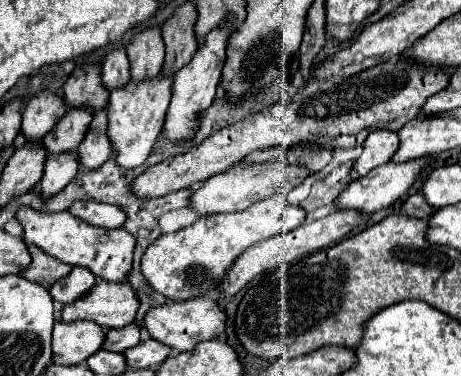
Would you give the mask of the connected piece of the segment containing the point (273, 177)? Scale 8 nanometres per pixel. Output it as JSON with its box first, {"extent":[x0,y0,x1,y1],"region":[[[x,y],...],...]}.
{"extent":[189,160,313,216],"region":[[[283,160],[249,164],[249,166],[243,166],[243,168],[233,166],[227,172],[209,178],[201,188],[197,188],[195,194],[193,194],[193,202],[189,206],[193,206],[201,216],[217,214],[217,212],[241,212],[241,210],[247,210],[257,200],[265,200],[273,194],[287,194],[289,190],[299,186],[311,174],[313,172],[307,170],[305,166],[287,164]]]}

